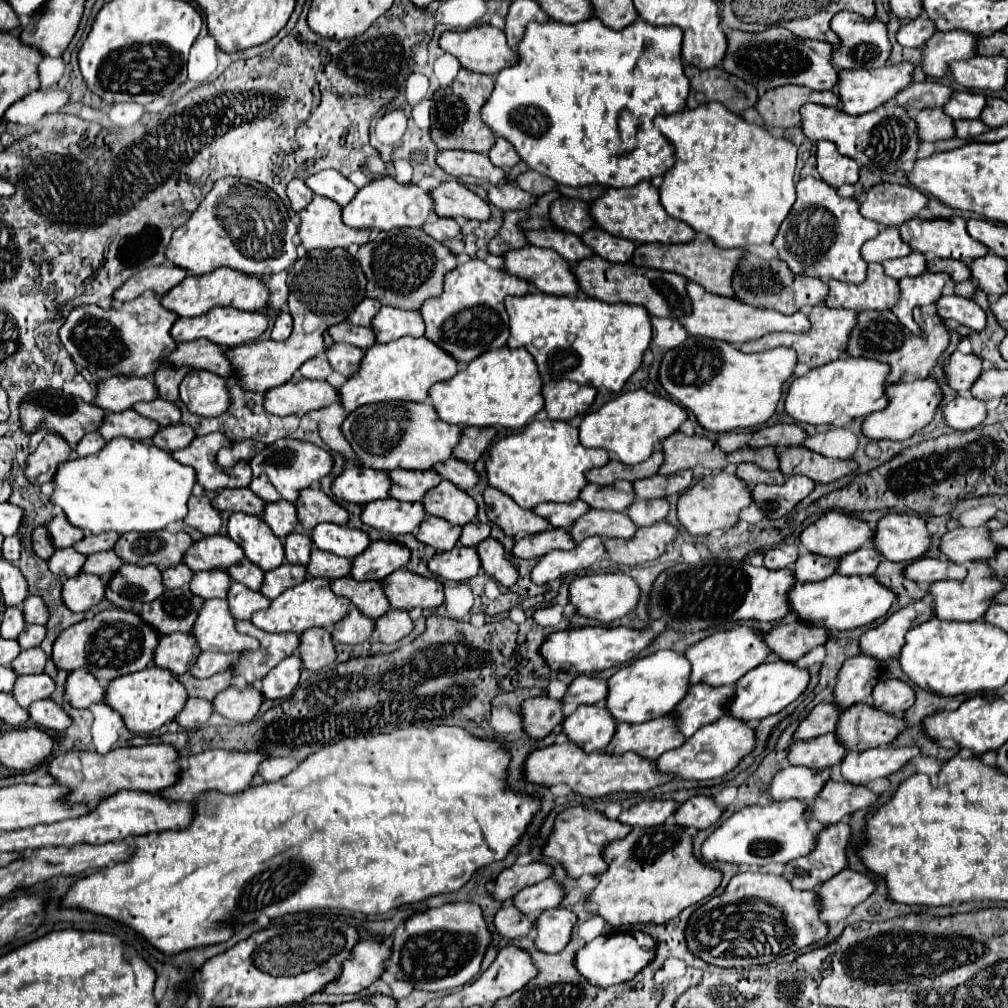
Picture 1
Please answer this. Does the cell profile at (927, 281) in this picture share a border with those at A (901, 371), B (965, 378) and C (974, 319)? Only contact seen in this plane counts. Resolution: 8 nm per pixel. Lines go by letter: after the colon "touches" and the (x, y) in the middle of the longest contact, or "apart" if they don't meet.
A: touches (906, 325)
B: apart
C: touches (939, 297)

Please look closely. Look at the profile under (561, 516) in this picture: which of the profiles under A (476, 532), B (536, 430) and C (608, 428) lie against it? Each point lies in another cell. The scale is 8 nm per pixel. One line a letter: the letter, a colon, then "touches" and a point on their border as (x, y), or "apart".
A: apart
B: touches (554, 502)
C: apart

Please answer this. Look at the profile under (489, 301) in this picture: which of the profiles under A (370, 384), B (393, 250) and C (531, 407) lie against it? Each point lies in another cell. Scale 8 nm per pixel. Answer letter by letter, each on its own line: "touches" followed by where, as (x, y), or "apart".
A: touches (442, 349)
B: touches (442, 288)
C: touches (482, 353)

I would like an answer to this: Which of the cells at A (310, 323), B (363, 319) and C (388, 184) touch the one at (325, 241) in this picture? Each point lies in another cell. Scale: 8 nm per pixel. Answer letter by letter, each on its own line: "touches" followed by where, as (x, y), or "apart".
A: touches (327, 249)
B: apart
C: touches (347, 225)

